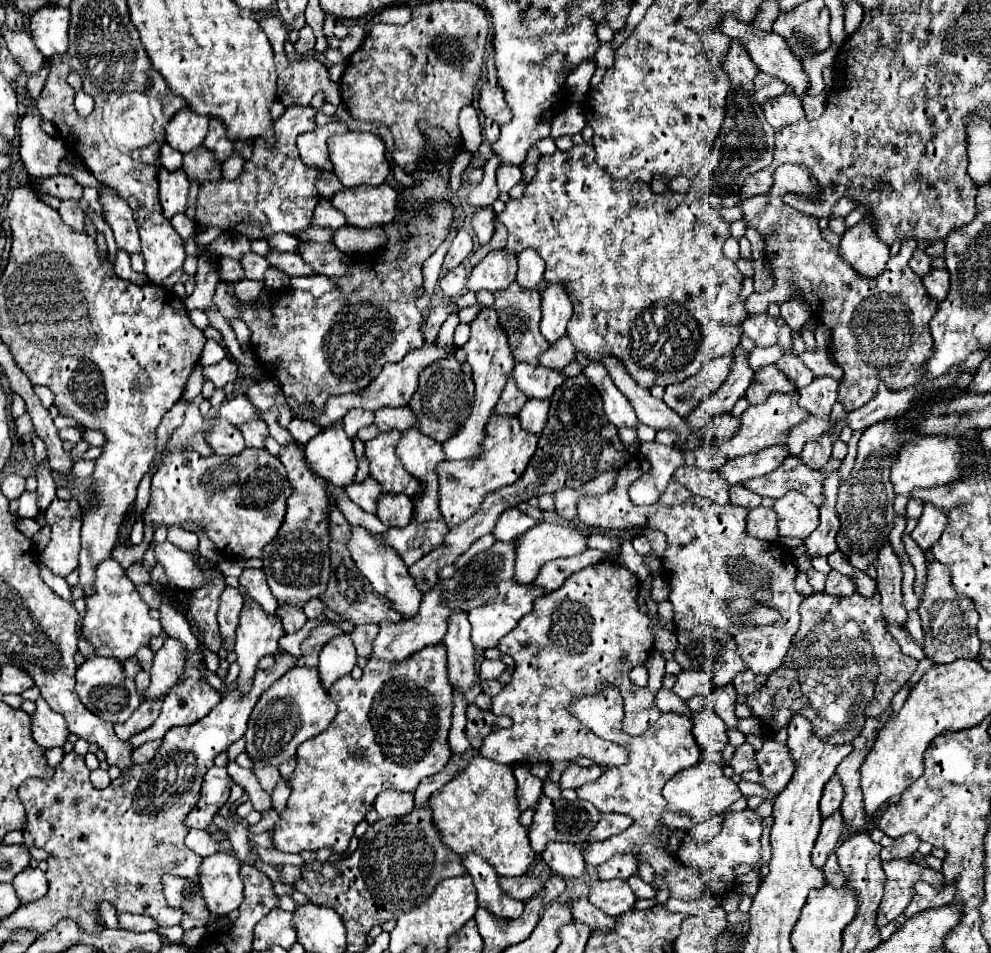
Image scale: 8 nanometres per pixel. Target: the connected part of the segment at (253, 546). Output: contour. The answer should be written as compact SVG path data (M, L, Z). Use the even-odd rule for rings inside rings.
M245 447L239 455L227 455L227 457L219 457L219 455L203 457L195 451L175 449L169 453L169 457L163 461L159 469L161 471L157 471L157 475L153 475L153 481L151 481L151 499L149 499L151 509L147 505L143 515L145 523L151 521L155 527L157 525L181 527L181 523L185 521L201 523L201 527L213 539L213 543L217 545L221 553L239 555L243 559L261 557L263 547L277 535L283 523L285 501L291 493L291 487L285 475L285 467L267 449Z

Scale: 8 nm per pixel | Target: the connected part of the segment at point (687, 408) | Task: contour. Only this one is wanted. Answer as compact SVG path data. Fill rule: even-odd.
M733 355L713 359L701 367L699 373L691 375L679 385L669 385L665 388L663 401L677 411L681 417L691 413L705 397L713 395L721 383L725 381L725 375L729 373L729 363L733 361Z

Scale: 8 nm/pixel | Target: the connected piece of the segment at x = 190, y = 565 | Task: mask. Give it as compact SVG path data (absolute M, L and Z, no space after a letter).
M151 541L151 547L155 549L157 563L163 565L167 573L167 581L173 589L197 589L205 581L205 575L199 567L195 567L195 561L189 553L177 549L173 543L155 543Z

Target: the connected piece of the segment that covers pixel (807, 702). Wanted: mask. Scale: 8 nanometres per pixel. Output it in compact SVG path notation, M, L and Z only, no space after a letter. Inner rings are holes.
M827 593L809 595L799 607L801 627L791 641L783 665L767 677L763 689L745 697L745 705L753 711L753 715L765 721L771 731L779 731L789 725L795 713L801 713L811 721L813 731L817 731L817 737L823 741L833 745L851 743L861 733L867 717L879 717L889 709L895 693L917 669L917 661L907 655L903 657L897 641L887 631L879 603L879 593L875 593L875 597L861 597L859 593L849 597L833 597Z

